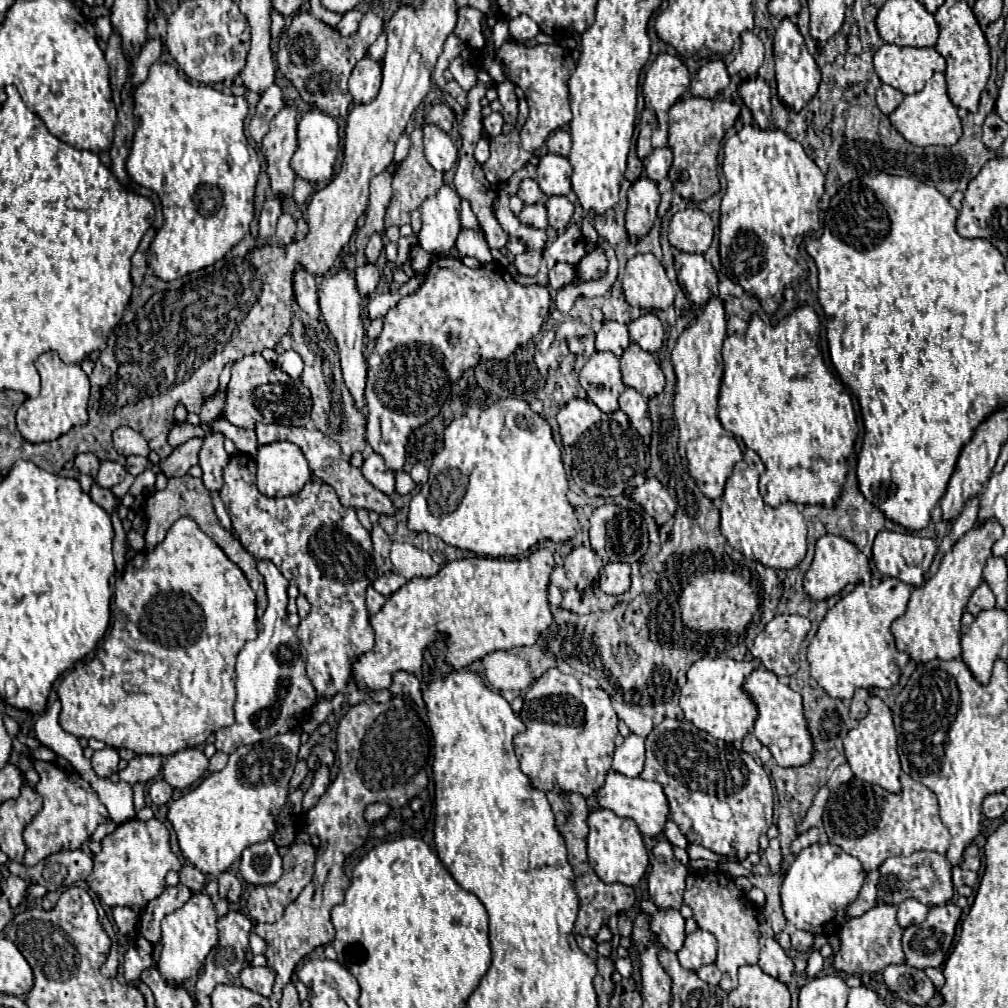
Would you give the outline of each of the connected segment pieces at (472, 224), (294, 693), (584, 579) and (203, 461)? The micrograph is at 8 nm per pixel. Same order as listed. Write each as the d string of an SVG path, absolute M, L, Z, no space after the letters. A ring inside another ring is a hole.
M466 199L461 200L460 220L461 227L470 227L470 229L480 231L478 221L476 221L476 217L474 217L474 213L472 213L472 209L470 209L470 205L468 205Z
M258 561L258 571L266 581L268 609L258 619L258 637L248 641L238 653L236 661L236 691L238 699L234 703L234 725L224 727L216 733L216 749L230 755L240 745L250 745L256 741L270 739L278 733L300 727L306 711L316 705L316 691L306 677L306 659L300 649L300 641L288 625L286 601L288 601L288 579L278 571L272 561Z
M580 545L572 549L572 553L564 561L564 571L568 579L574 581L580 589L588 589L600 573L600 561L596 551L590 545Z
M208 427L208 435L204 437L204 445L200 449L200 467L202 467L202 481L206 489L220 489L222 487L222 467L228 463L230 455L224 451L224 435Z

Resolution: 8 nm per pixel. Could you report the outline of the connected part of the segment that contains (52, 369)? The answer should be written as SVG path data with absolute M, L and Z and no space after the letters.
M48 351L36 359L36 369L42 379L42 391L36 399L26 399L18 407L16 423L22 437L30 443L54 441L60 435L68 433L74 425L86 425L90 381L88 375L80 369L80 365L66 365L54 351Z

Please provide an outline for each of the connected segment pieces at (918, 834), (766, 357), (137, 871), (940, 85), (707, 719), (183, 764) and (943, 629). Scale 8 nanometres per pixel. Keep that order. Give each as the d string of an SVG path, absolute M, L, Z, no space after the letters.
M852 779L836 787L826 803L822 823L828 841L860 859L864 871L878 869L894 855L908 857L914 851L936 851L944 855L950 839L948 829L942 825L938 815L936 795L922 783L910 779L904 781L902 793L898 795L860 779Z
M802 305L776 325L764 323L756 313L748 321L744 333L724 339L724 377L718 397L718 421L722 427L744 441L744 445L760 455L766 471L760 477L760 495L772 507L794 501L804 505L834 505L844 485L848 455L858 437L856 417L850 395L842 381L824 365L822 355L812 341L820 321L810 305Z
M156 817L148 821L130 819L102 839L102 851L94 855L94 871L88 877L88 887L108 907L146 907L148 901L156 899L164 891L164 877L172 869L180 871L182 863L172 851L170 831L166 829L166 825Z
M936 73L926 87L920 93L906 95L904 101L898 105L894 113L890 113L892 127L912 145L918 147L928 147L928 145L940 145L940 147L952 147L960 135L962 135L962 125L956 107L950 103L948 93L946 93L946 79L944 73Z
M700 659L688 669L688 681L680 693L680 707L684 717L698 729L704 729L716 739L726 743L742 741L756 721L756 705L744 693L742 683L760 665L758 659L734 661L734 659Z
M184 749L166 757L162 775L172 789L184 789L196 783L208 769L208 759L202 749Z
M996 521L986 525L974 525L940 563L940 569L922 587L916 587L910 595L908 609L892 623L892 635L896 647L914 663L928 663L932 659L960 659L960 619L966 611L970 595L982 583L982 571L986 559L992 555L992 545L1002 537L1002 527Z

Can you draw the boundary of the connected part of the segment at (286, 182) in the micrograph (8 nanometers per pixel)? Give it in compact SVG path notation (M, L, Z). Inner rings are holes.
M286 103L286 107L280 109L280 113L276 113L276 117L272 119L270 131L262 141L264 155L268 161L268 177L276 197L292 195L296 173L290 167L290 159L298 145L296 125L298 125L298 109Z

